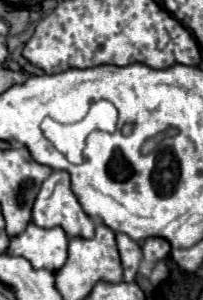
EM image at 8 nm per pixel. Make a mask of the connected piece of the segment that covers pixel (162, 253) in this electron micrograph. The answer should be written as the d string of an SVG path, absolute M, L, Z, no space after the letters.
M150 238L150 240L144 240L142 244L142 252L144 252L144 260L150 262L150 264L156 264L158 260L164 260L170 256L170 244L162 238Z

